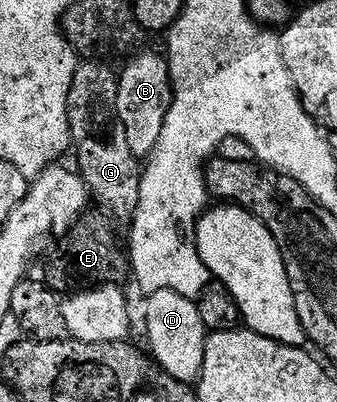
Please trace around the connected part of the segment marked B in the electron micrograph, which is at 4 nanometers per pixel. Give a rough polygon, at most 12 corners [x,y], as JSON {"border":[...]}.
{"border":[[139,50],[117,73],[128,150],[150,155],[170,105],[167,57]]}

